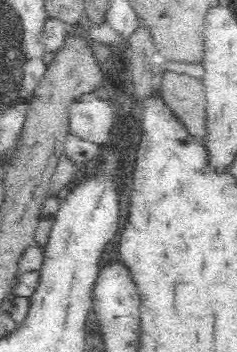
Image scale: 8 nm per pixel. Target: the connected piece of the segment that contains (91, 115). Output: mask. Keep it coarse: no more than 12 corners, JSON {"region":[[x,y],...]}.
{"region":[[81,95],[69,131],[101,146],[117,122],[115,103]]}

